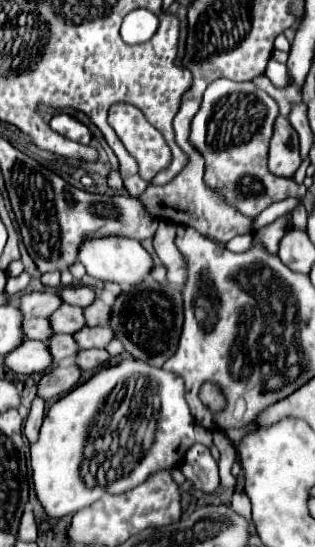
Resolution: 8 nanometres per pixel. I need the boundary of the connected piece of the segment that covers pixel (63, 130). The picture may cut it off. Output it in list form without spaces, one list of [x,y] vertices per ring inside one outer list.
[[[55,113],[53,115],[51,129],[57,131],[59,135],[63,135],[63,137],[67,137],[71,141],[83,143],[83,145],[89,145],[91,140],[89,127],[83,125],[81,121],[77,121],[75,117],[65,115],[65,113]]]

